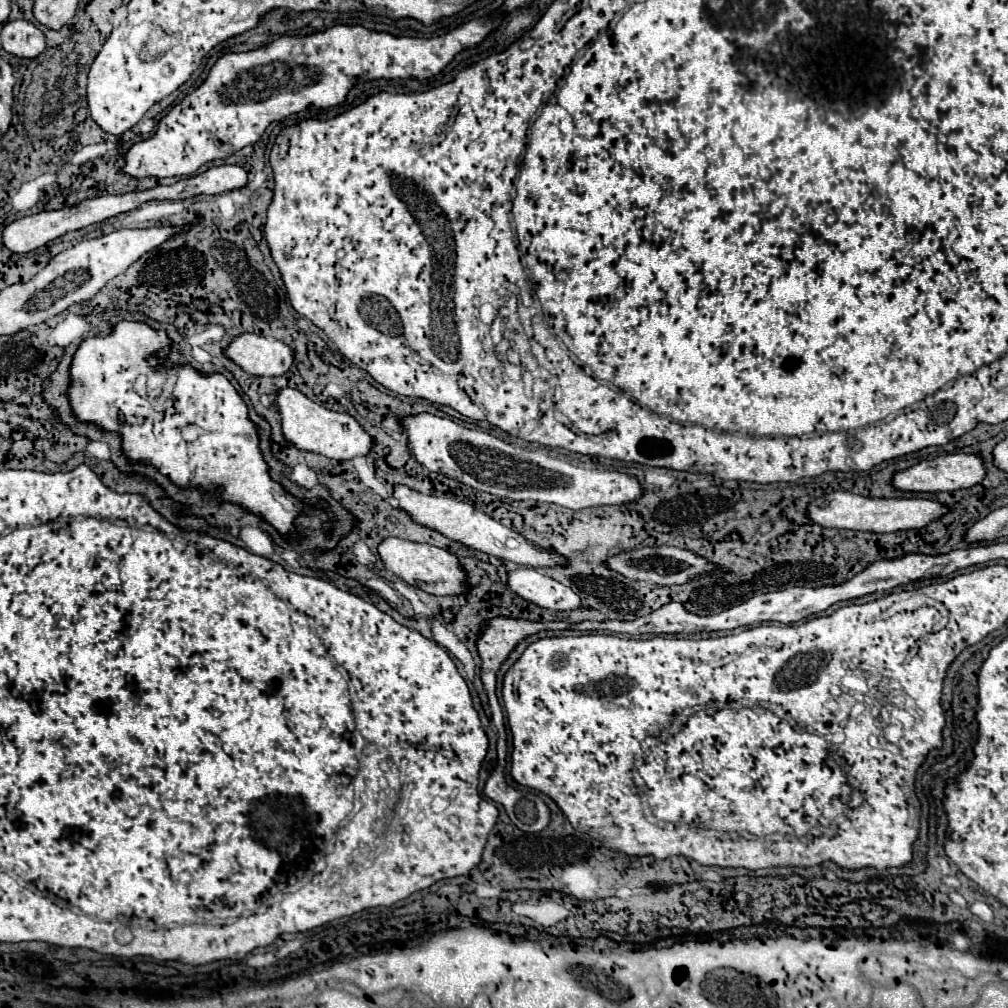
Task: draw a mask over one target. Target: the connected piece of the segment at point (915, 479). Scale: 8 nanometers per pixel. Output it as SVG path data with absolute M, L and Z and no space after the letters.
M944 454L934 460L922 460L920 464L898 472L892 480L892 484L898 490L908 492L940 492L940 490L960 490L960 488L972 488L974 484L980 484L986 474L984 462L976 454Z

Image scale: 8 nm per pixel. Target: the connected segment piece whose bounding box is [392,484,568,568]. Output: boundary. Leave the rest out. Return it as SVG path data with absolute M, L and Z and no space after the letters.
M394 484L394 494L392 496L398 500L400 510L410 514L412 522L416 522L420 526L426 526L430 530L436 530L436 532L444 534L446 538L450 538L454 542L460 542L460 544L464 544L472 550L480 550L484 554L490 554L490 556L496 556L496 558L502 558L502 560L510 560L510 562L516 562L520 566L542 568L542 566L556 566L556 564L566 566L568 564L564 556L534 548L524 536L520 536L518 532L506 528L504 524L496 522L494 518L486 516L484 512L478 512L474 506L470 506L466 502L446 498L446 496L426 496L426 494L420 494L420 492L416 492L408 486L402 486L402 484Z

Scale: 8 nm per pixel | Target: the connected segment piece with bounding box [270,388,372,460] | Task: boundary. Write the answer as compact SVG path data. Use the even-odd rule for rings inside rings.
M280 388L270 404L276 406L276 410L280 412L284 440L296 446L298 450L316 452L316 454L336 458L336 460L350 460L354 456L366 456L372 450L372 438L364 432L364 428L352 416L326 410L294 388Z

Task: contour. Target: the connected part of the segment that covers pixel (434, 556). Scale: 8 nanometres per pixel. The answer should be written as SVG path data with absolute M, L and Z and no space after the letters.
M384 538L378 544L378 554L380 554L380 560L384 562L386 570L394 572L404 582L408 582L428 594L450 596L450 594L462 594L468 588L466 574L460 568L458 558L444 548L436 548L430 544L418 544L418 542L410 542L410 540L402 540L402 538Z

